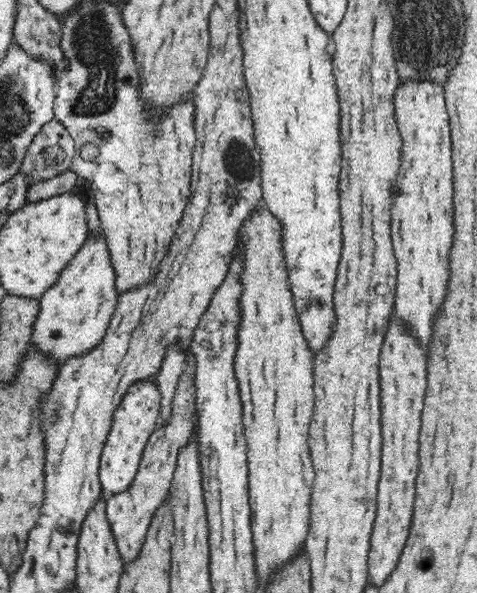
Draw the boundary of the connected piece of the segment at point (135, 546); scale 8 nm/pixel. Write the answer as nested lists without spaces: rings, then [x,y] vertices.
[[[187,350],[186,360],[187,368],[180,378],[176,392],[174,392],[172,416],[170,416],[168,424],[163,424],[161,419],[157,422],[157,427],[154,428],[154,432],[150,435],[146,448],[144,448],[138,472],[132,480],[130,488],[120,492],[120,494],[106,496],[105,513],[123,564],[136,560],[136,556],[140,553],[144,540],[146,540],[150,522],[152,522],[152,516],[156,514],[156,510],[160,508],[160,504],[164,503],[168,495],[176,470],[179,450],[188,444],[190,437],[194,434],[193,418],[197,410],[196,359],[190,350]]]

